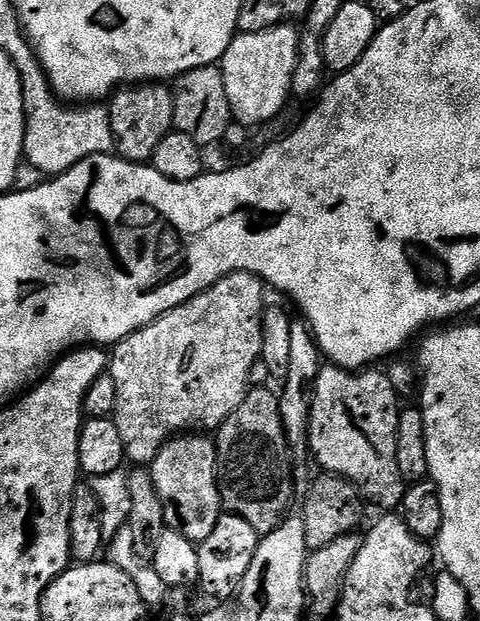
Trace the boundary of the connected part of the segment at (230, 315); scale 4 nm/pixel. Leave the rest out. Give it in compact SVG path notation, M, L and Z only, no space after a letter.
M230 272L228 276L221 278L207 292L197 294L189 302L185 302L181 306L169 310L161 318L157 318L153 323L145 325L141 330L129 334L124 340L120 340L118 344L114 345L113 351L109 356L109 375L113 378L113 382L117 388L117 402L115 403L113 419L124 443L126 459L132 465L150 465L156 454L176 434L187 434L192 430L207 430L203 428L218 430L229 418L229 414L233 414L233 410L237 410L237 406L246 398L249 385L252 383L252 381L250 382L251 371L254 370L255 364L257 368L263 355L263 314L265 311L263 291L265 291L265 285L259 277L248 272Z

